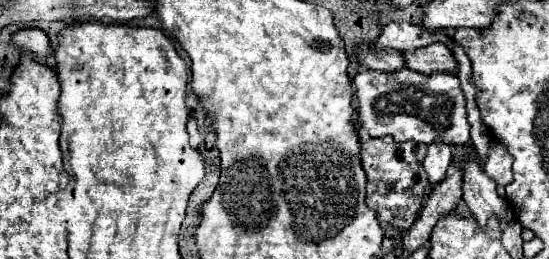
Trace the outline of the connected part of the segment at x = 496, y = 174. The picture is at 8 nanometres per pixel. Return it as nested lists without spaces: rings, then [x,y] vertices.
[[[494,141],[484,165],[484,173],[492,177],[498,185],[508,185],[512,181],[512,157],[504,151],[502,143]]]

